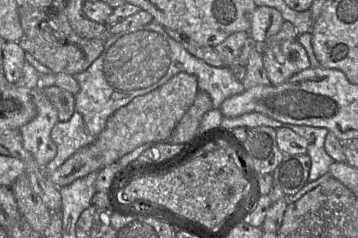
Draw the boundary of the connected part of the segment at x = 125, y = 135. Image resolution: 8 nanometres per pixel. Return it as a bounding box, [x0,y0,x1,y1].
[48,72,198,188]

